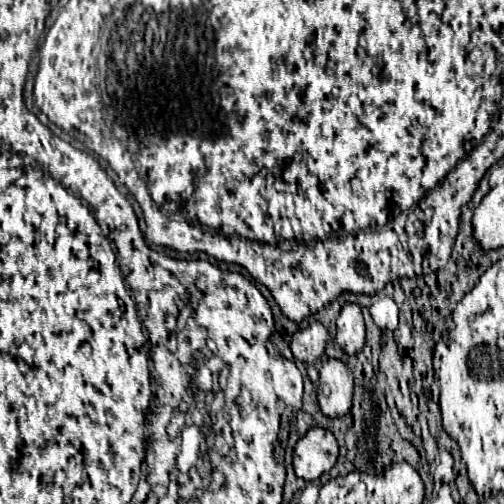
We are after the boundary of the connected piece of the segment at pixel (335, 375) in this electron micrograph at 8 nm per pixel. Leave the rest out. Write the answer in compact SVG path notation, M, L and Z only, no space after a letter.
M328 360L320 368L318 404L324 416L344 416L352 406L352 374L340 360Z

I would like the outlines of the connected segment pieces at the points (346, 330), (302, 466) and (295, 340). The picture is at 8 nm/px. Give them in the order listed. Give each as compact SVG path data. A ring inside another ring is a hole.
M344 304L336 322L336 342L348 354L354 356L364 346L364 318L358 304Z
M310 428L296 444L292 464L298 478L310 482L328 472L338 458L338 444L330 430Z
M312 322L292 336L290 350L296 360L304 364L314 364L322 356L326 340L328 340L328 330L320 322Z

